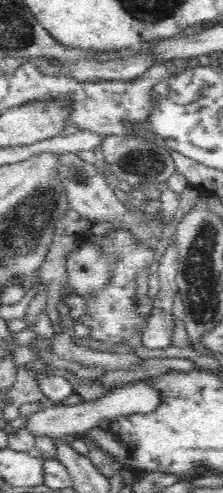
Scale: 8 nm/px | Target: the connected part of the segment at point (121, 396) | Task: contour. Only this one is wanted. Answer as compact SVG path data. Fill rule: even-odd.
M133 382L125 389L116 391L113 395L104 395L104 398L97 403L79 404L67 407L48 407L39 412L33 412L27 418L23 430L26 430L33 438L52 438L61 440L69 436L81 437L87 429L99 424L108 424L121 414L135 414L135 412L153 412L159 404L159 397L145 385L145 383Z

